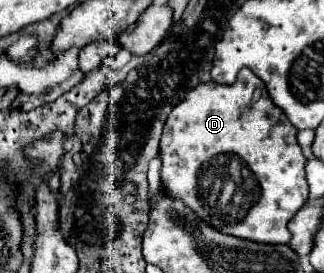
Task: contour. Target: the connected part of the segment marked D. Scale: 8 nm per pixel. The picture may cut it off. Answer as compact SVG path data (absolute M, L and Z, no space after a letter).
M248 68L238 72L234 84L218 84L214 80L198 84L186 92L186 98L178 102L166 118L160 140L162 184L202 220L226 234L254 242L286 244L290 242L288 222L308 198L304 178L306 158L296 140L296 132L286 114L274 106L270 94L266 94L264 82Z

